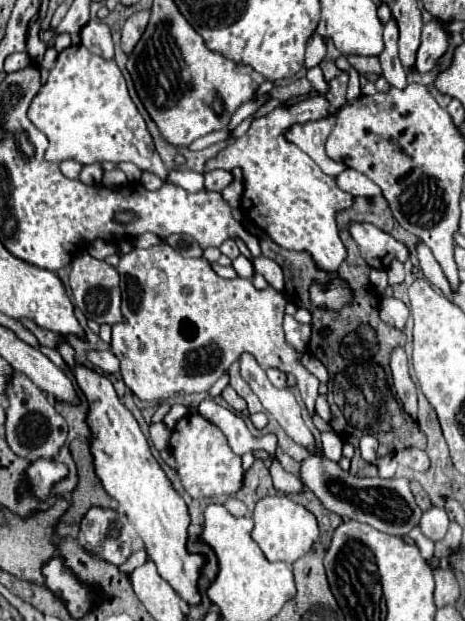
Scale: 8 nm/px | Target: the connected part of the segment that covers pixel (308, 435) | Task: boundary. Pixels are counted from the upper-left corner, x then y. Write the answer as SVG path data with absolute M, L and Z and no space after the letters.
M243 353L241 355L241 375L243 379L251 385L253 393L259 397L261 405L277 419L277 423L283 427L283 431L301 447L311 451L313 455L323 457L323 451L317 451L317 443L313 433L307 429L303 417L301 417L301 407L295 399L295 395L289 389L277 389L269 383L265 369L261 369L253 355Z

